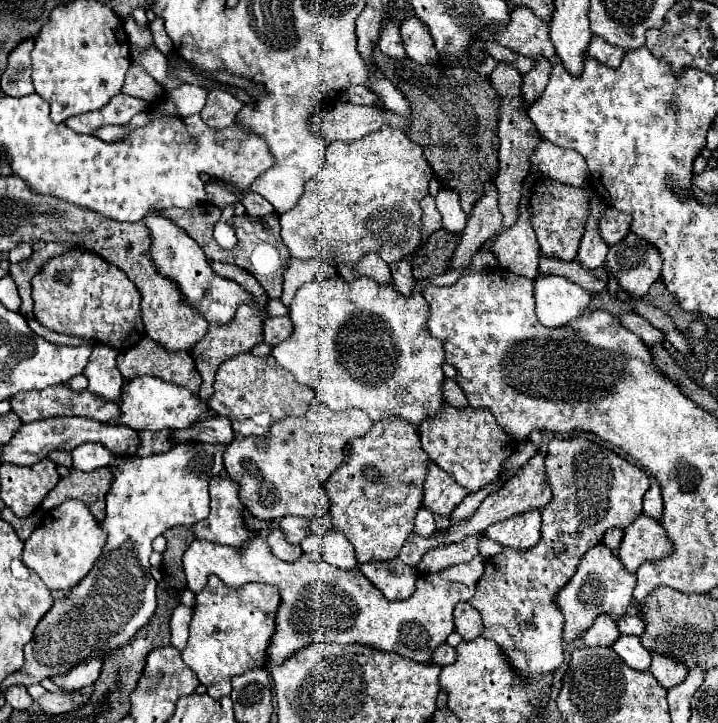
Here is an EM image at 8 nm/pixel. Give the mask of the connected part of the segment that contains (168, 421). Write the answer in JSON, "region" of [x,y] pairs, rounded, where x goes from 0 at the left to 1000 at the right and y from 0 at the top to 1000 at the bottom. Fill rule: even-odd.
{"region":[[[195,520],[181,526],[173,537],[170,537],[170,578],[164,581],[164,586],[175,586],[187,595],[226,595],[226,592],[265,592],[279,573],[284,573],[290,564],[287,559],[273,550],[267,542],[262,542],[259,537],[251,537],[245,531],[228,528],[223,523],[212,523],[212,520]]]}

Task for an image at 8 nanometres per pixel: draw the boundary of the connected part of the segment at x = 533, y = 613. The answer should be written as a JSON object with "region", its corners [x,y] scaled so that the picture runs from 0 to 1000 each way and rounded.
{"region":[[[772,606],[763,614],[760,628],[760,658],[769,675],[769,694],[755,705],[755,744],[744,758],[723,761],[702,758],[696,766],[677,775],[674,794],[663,808],[663,822],[655,835],[669,846],[674,860],[671,880],[688,885],[699,902],[708,907],[710,918],[730,929],[730,935],[749,935],[755,929],[772,929],[786,916],[783,899],[783,869],[786,852],[780,852],[780,841],[774,841],[774,830],[769,824],[791,808],[799,797],[808,772],[813,763],[838,750],[838,741],[847,730],[872,730],[894,711],[894,686],[903,678],[903,658],[866,631],[841,617],[822,611],[816,606],[780,609]]]}

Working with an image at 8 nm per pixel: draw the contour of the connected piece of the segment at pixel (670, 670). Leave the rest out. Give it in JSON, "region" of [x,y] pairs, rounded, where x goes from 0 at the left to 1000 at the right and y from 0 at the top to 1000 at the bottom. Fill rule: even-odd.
{"region":[[[908,905],[908,921],[905,921],[905,929],[911,932],[911,938],[916,941],[916,946],[922,946],[925,954],[933,954],[939,952],[942,946],[953,943],[958,927],[939,916],[936,910],[928,910],[928,907],[916,907],[916,905]]]}

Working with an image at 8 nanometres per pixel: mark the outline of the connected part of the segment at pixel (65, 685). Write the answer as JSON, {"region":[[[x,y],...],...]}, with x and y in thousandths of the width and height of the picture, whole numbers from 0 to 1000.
{"region":[[[125,910],[125,916],[109,918],[103,927],[97,927],[89,935],[75,935],[72,943],[89,954],[89,957],[103,957],[120,949],[128,949],[131,941],[139,935],[142,927],[142,913],[139,910]]]}

